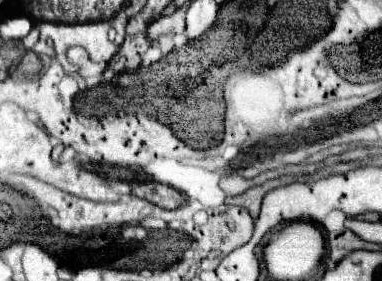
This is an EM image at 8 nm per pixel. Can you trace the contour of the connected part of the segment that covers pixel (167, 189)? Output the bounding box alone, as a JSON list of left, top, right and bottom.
[132,181,184,209]

